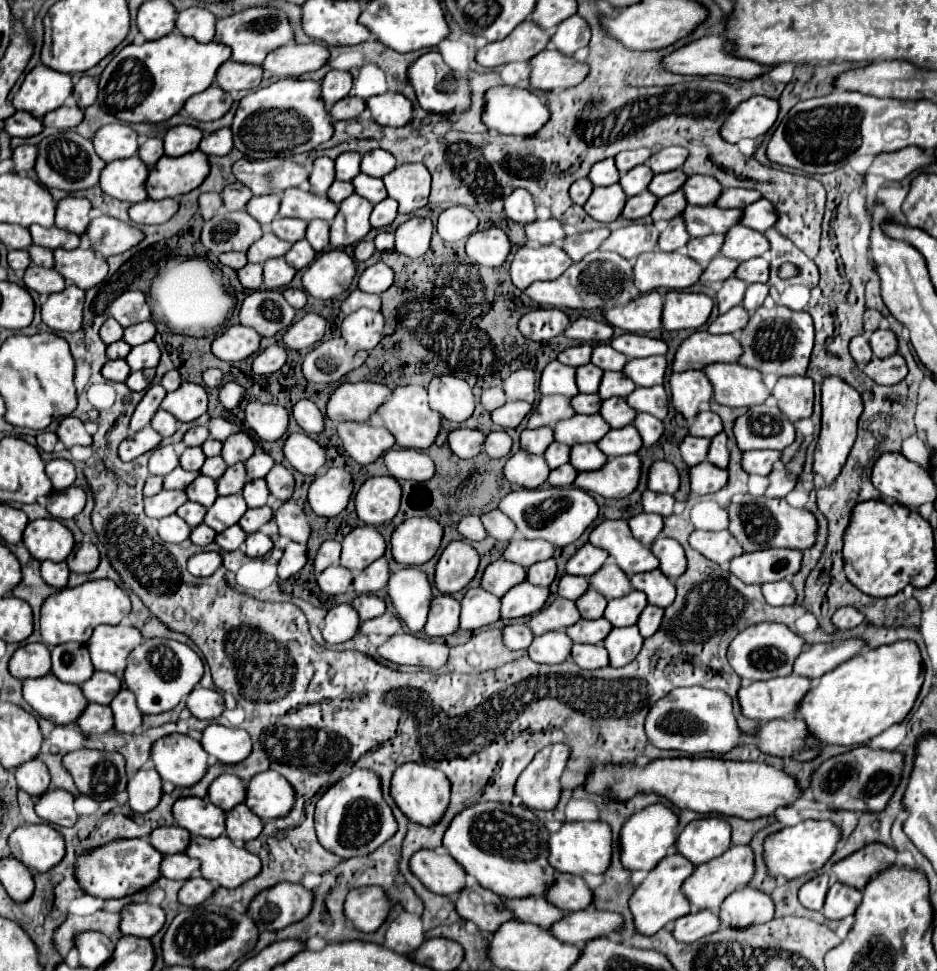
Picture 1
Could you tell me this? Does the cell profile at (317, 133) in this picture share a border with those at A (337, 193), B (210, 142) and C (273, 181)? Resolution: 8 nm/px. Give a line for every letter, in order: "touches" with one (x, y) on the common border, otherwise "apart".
A: apart
B: touches (232, 136)
C: touches (272, 158)

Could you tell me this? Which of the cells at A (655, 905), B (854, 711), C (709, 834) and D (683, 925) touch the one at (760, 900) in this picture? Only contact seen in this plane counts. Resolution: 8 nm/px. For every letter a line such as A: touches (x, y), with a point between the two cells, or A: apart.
A: apart
B: apart
C: apart
D: touches (719, 915)

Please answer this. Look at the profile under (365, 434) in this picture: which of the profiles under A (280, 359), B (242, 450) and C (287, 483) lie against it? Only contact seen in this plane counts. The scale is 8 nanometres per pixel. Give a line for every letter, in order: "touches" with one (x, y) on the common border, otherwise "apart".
A: apart
B: apart
C: apart

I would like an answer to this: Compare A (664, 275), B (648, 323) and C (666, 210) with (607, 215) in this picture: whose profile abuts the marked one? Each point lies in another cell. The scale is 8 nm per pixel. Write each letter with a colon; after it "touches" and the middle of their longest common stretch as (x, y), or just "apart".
A: apart
B: apart
C: apart

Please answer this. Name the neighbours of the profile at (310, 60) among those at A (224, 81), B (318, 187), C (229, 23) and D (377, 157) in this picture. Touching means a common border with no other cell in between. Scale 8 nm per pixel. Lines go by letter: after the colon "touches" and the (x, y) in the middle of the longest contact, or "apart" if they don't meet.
A: touches (263, 70)
B: apart
C: touches (273, 49)
D: apart

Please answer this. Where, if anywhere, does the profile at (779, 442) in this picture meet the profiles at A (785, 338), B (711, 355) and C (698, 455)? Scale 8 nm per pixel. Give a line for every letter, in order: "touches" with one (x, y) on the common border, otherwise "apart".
A: apart
B: apart
C: apart

